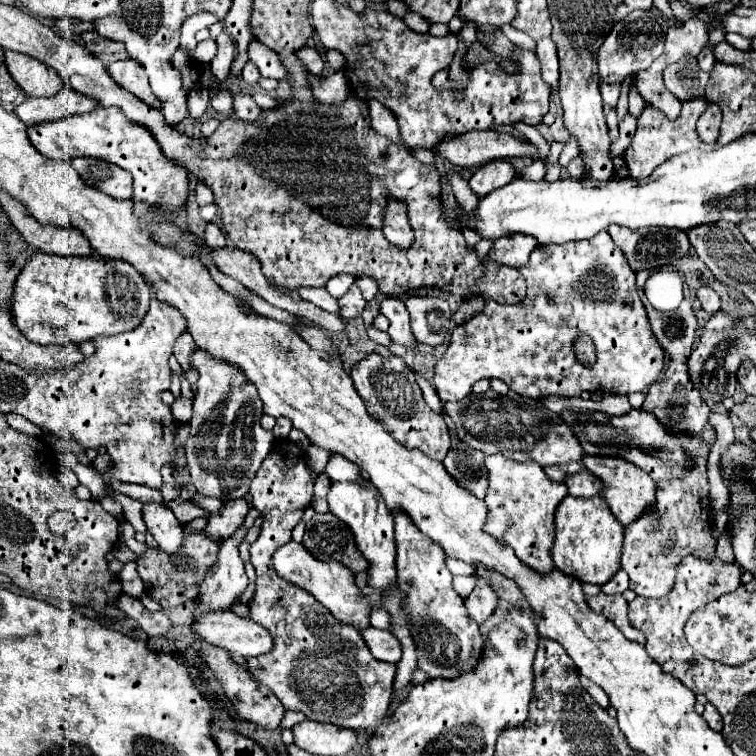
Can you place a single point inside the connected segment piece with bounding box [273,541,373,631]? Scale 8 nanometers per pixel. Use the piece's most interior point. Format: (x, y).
(332, 585)

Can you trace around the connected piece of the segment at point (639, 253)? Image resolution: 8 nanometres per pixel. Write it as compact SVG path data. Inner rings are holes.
M611 225L607 231L629 259L633 271L665 267L687 255L691 247L687 233L681 229L671 229L669 233L667 229L631 231L621 225Z

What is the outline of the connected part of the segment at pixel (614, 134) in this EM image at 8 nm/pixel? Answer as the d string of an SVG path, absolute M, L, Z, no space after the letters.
M605 105L603 107L603 113L604 113L607 125L609 127L609 138L613 143L619 137L619 128L618 128L616 109Z

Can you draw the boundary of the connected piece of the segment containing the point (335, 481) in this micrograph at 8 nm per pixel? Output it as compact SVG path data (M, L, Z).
M329 455L329 461L325 465L325 475L331 481L331 491L327 495L331 513L337 515L341 521L345 521L353 529L357 549L371 563L367 569L369 585L385 591L387 587L391 587L397 581L393 513L387 509L385 501L381 501L381 493L377 493L377 489L373 489L373 483L365 481L361 477L361 471L357 469L357 465L353 465L353 461L349 461L345 457Z

